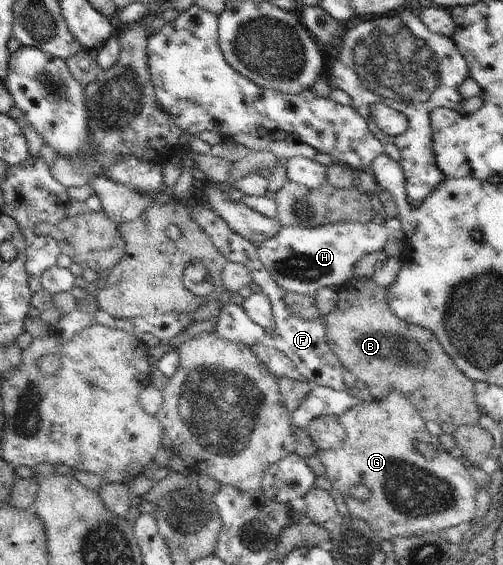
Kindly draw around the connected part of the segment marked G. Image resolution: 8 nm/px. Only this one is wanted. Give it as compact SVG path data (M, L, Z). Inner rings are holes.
M392 389L380 400L361 401L339 416L339 420L345 429L344 441L328 451L318 453L326 468L324 476L344 496L350 516L364 519L368 527L376 532L378 540L419 536L428 532L441 534L450 527L467 528L470 525L477 511L476 493L479 487L476 480L456 456L450 455L438 443L439 440L426 431L424 418L402 393ZM359 484L366 485L370 490L370 497L366 501L360 501L350 493L350 489Z

